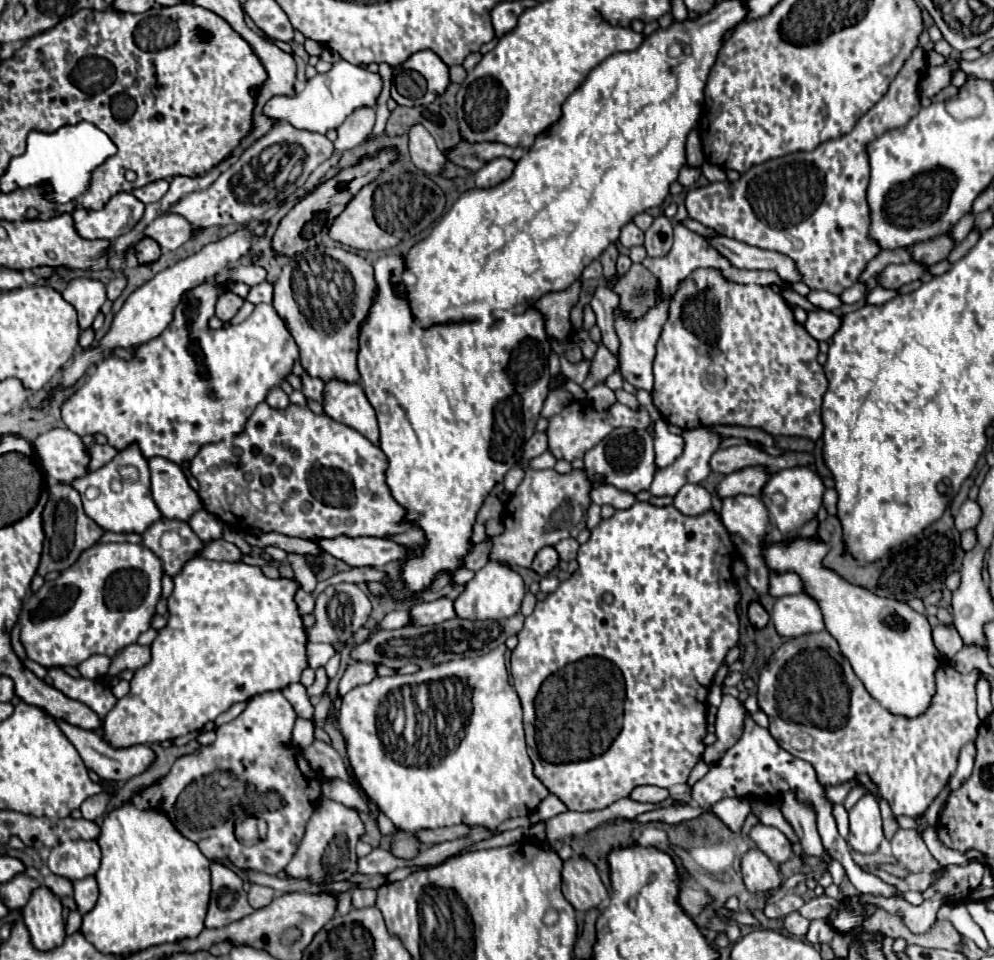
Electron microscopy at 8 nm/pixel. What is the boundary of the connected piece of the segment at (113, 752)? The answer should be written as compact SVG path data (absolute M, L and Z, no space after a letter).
M57 719L57 725L61 727L63 735L73 743L73 747L79 751L83 763L93 769L101 779L109 779L109 781L127 781L131 777L137 777L141 775L143 771L147 771L153 761L155 761L155 753L151 747L145 747L145 745L133 745L133 747L127 747L127 749L115 749L111 747L109 743L103 741L101 733L95 733L95 731L85 731L81 727L73 727L71 723L65 723L63 719Z

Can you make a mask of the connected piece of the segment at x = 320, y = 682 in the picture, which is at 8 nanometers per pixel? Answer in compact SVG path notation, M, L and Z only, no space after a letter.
M323 667L316 670L316 678L314 683L307 688L307 694L311 696L321 696L328 685L329 679Z

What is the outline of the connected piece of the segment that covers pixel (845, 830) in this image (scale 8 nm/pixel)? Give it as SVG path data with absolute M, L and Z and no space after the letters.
M834 804L833 815L835 817L840 835L843 838L847 838L849 834L849 818L847 810L842 804Z

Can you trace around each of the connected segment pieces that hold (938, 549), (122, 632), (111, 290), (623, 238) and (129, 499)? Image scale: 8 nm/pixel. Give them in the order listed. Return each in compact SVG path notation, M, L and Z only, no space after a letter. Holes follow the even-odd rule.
M949 509L945 511L945 515L939 521L935 521L933 525L929 525L925 529L923 537L917 537L917 539L905 543L895 553L889 553L881 561L871 563L867 567L859 567L859 563L845 557L843 531L841 531L841 523L837 517L827 517L823 523L819 523L819 529L813 535L813 539L825 541L829 547L829 551L823 559L823 567L827 567L829 571L835 571L847 583L865 587L879 597L889 597L889 599L897 599L897 601L909 601L913 597L923 599L925 595L941 589L945 577L949 573L959 571L963 555L965 555L965 551L959 545L959 531L953 525L953 517L951 517Z
M99 543L85 549L77 563L63 571L57 579L45 581L41 589L29 591L23 601L19 625L21 625L21 643L27 651L27 657L45 669L53 667L77 667L91 655L117 655L129 643L135 643L137 637L151 627L155 615L155 605L161 597L161 577L163 567L159 557L145 545L135 543Z
M113 277L113 279L105 279L105 287L107 287L107 299L115 301L121 291L125 289L125 277Z
M627 223L621 229L619 241L623 247L633 247L633 245L643 245L643 231L635 223Z
M137 445L127 447L125 451L119 451L119 455L103 465L101 469L75 479L71 483L79 493L81 493L82 503L85 513L103 529L103 531L113 531L113 533L143 533L147 527L151 527L157 519L161 519L161 513L151 497L151 487L149 487L149 465L147 459L141 455ZM121 465L135 465L139 469L139 479L133 483L127 483L119 475Z

